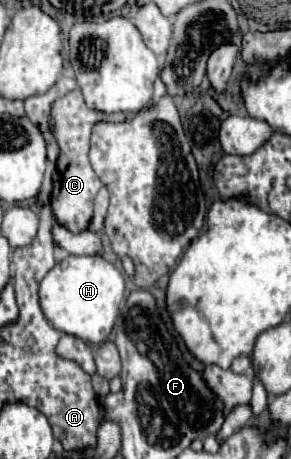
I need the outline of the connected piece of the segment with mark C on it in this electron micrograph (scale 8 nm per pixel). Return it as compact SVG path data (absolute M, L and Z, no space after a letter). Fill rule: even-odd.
M80 88L68 92L66 96L58 98L52 104L50 110L50 130L54 132L58 146L60 146L60 156L56 162L56 174L54 174L54 190L52 190L52 214L58 224L68 228L72 234L84 232L92 220L92 202L98 190L102 188L102 182L98 180L96 172L90 168L88 160L88 150L90 150L90 132L96 122L122 122L126 120L124 112L116 114L106 114L106 112L96 112L84 104Z

